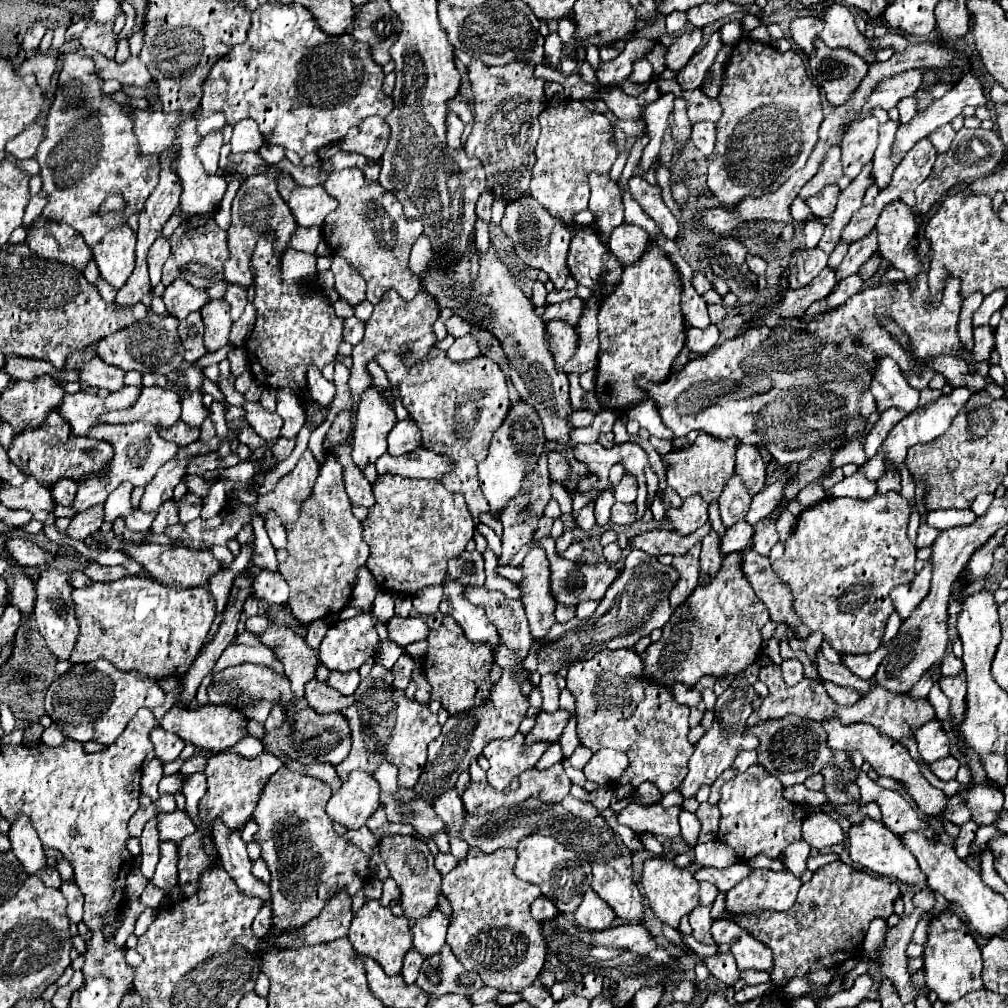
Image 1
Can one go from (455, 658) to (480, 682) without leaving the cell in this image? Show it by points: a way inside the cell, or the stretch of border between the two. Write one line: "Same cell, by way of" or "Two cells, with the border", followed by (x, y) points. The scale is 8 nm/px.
Same cell, by way of (467, 673)

